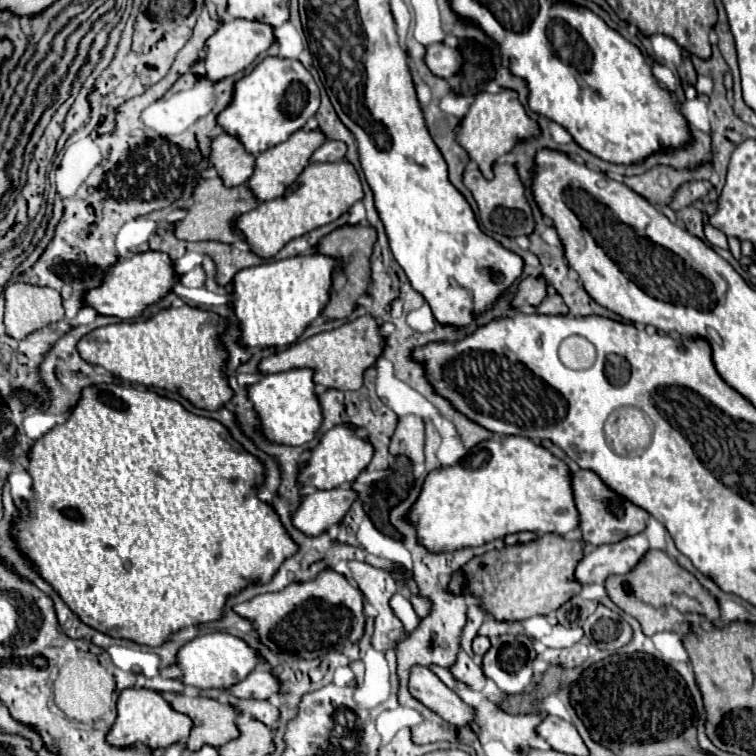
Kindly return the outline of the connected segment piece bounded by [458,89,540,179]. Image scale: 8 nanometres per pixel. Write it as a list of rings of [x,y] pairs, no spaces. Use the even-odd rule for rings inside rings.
[[[504,89],[496,95],[492,93],[478,93],[474,103],[470,105],[468,113],[458,127],[458,143],[468,151],[472,161],[480,165],[480,171],[486,179],[494,177],[492,165],[498,157],[510,153],[516,143],[536,139],[540,135],[540,125],[526,113],[524,105],[518,99],[518,93],[512,89]]]

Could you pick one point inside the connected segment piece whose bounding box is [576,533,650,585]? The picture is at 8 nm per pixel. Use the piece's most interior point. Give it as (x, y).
(620, 557)

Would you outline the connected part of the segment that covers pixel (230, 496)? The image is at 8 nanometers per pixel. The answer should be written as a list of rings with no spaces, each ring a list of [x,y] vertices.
[[[114,383],[86,387],[82,391],[80,403],[72,411],[72,417],[64,425],[56,425],[44,437],[34,441],[28,473],[34,479],[36,495],[32,501],[28,501],[32,515],[20,517],[14,525],[18,547],[36,563],[40,575],[60,593],[60,597],[82,619],[82,623],[110,637],[158,647],[166,643],[170,635],[190,625],[218,621],[224,617],[224,605],[230,593],[238,593],[238,589],[246,589],[246,585],[252,585],[254,581],[270,581],[270,577],[278,573],[278,565],[282,565],[282,561],[294,553],[294,541],[290,541],[290,533],[280,523],[274,507],[258,499],[258,487],[266,477],[264,463],[256,455],[248,453],[238,441],[234,441],[230,431],[220,421],[186,411],[178,401],[166,399],[154,391],[142,391],[134,387],[130,389]]]

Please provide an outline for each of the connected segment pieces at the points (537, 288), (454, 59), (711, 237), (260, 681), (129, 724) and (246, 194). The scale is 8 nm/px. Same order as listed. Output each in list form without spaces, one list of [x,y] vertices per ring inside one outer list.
[[[526,277],[520,287],[518,295],[514,299],[514,305],[540,305],[548,297],[548,285],[542,281],[542,277]]]
[[[444,43],[428,45],[426,65],[438,77],[444,77],[444,79],[458,77],[460,71],[462,71],[464,61],[466,59],[464,59],[464,55],[462,55],[462,51],[458,47],[448,47]]]
[[[706,225],[706,227],[704,227],[704,233],[706,233],[706,239],[708,239],[712,245],[716,245],[716,247],[720,247],[720,249],[728,249],[728,239],[726,239],[726,235],[724,235],[722,231],[718,231],[718,229],[712,227],[712,225]]]
[[[268,663],[256,665],[256,669],[238,685],[230,687],[230,693],[246,699],[270,699],[282,691],[282,681],[272,675],[272,667]]]
[[[130,687],[120,693],[118,717],[106,741],[116,747],[128,747],[128,745],[146,745],[150,749],[170,747],[174,743],[184,743],[186,737],[190,737],[190,725],[194,725],[194,721],[190,721],[186,713],[170,709],[170,703],[158,691],[146,687]]]
[[[218,175],[206,177],[196,187],[194,197],[196,197],[196,203],[188,209],[188,217],[176,225],[176,237],[184,239],[184,241],[208,241],[208,239],[212,239],[212,241],[222,241],[222,243],[234,243],[238,237],[236,219],[242,213],[248,213],[260,205],[260,201],[254,197],[254,193],[248,185],[226,189],[226,185],[222,185],[222,177],[218,177]]]

